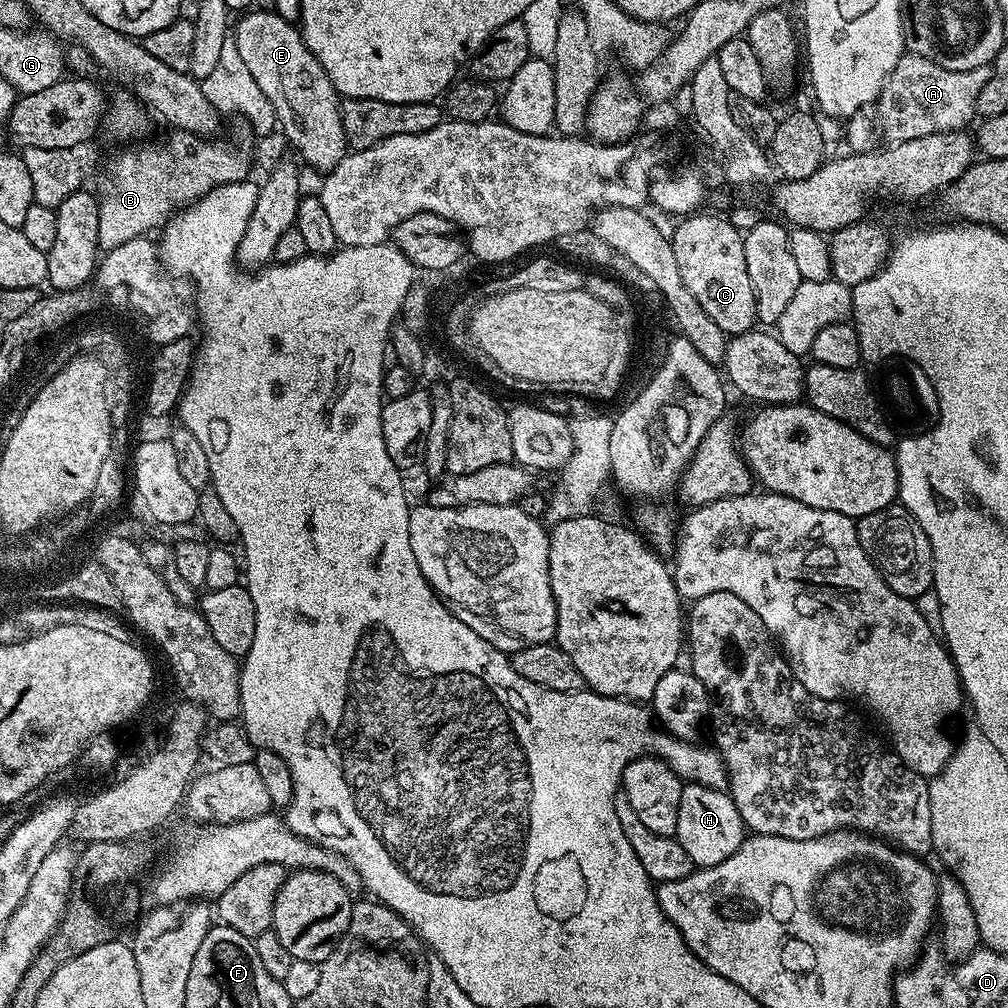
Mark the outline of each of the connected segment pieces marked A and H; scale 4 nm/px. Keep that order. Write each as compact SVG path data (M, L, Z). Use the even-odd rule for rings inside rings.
M906 54L898 66L894 66L875 100L847 117L846 136L848 132L848 144L852 147L849 149L853 153L875 152L914 138L926 138L926 134L963 129L968 126L964 124L977 115L976 99L990 77L992 69L988 66L974 70L946 70L946 66L930 62L930 58Z
M688 782L682 790L682 802L678 802L678 826L674 838L680 843L682 850L690 854L696 868L713 868L718 866L718 862L726 862L726 858L730 858L730 854L734 854L734 850L742 846L746 838L746 829L743 818L738 814L738 806L727 791Z

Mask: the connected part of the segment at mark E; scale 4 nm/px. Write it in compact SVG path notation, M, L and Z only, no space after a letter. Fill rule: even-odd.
M248 10L234 24L234 39L242 62L246 62L258 90L266 94L274 120L284 127L285 141L300 151L300 156L320 174L327 174L349 151L342 130L342 97L326 74L322 62L306 46L296 24L286 22L275 10Z

